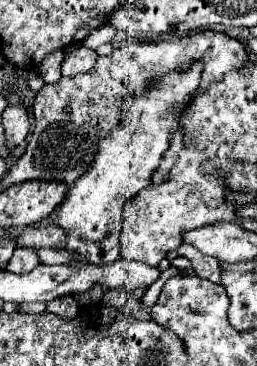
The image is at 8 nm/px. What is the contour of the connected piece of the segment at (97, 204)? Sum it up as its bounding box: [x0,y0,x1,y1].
[54,62,202,266]

